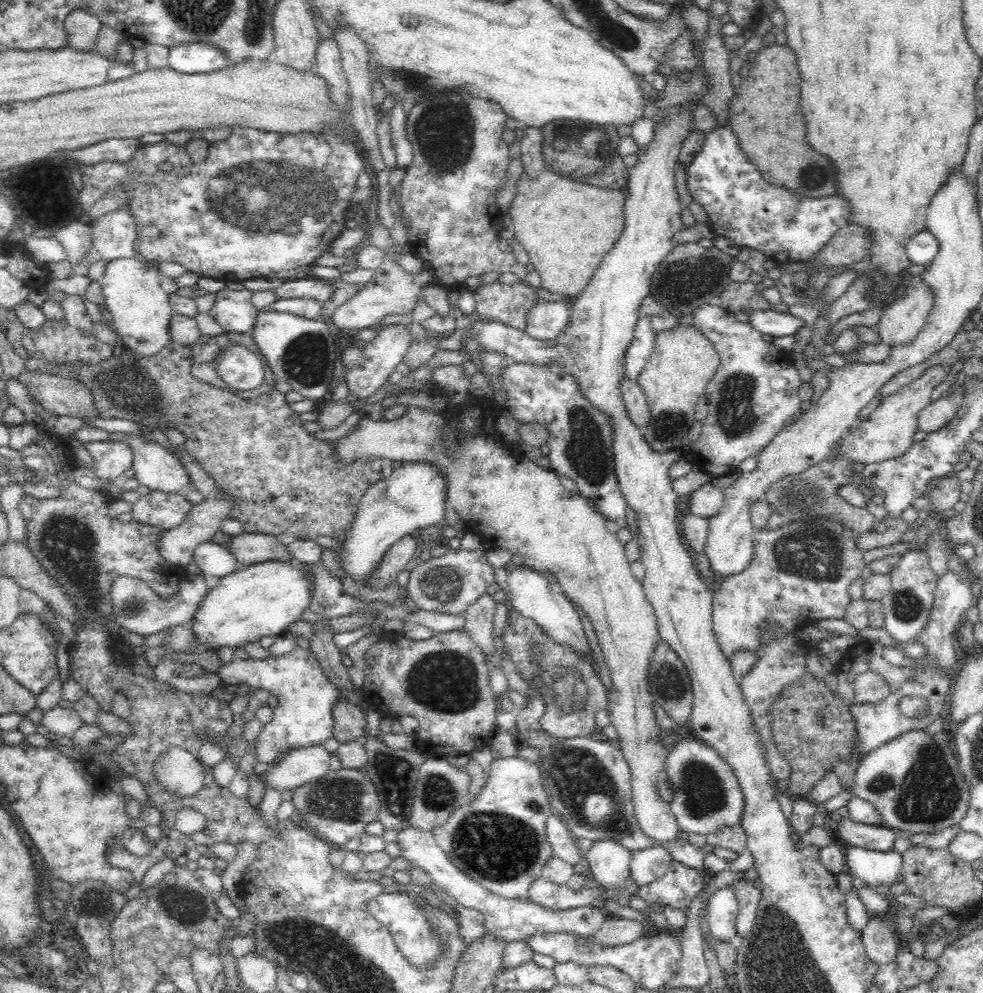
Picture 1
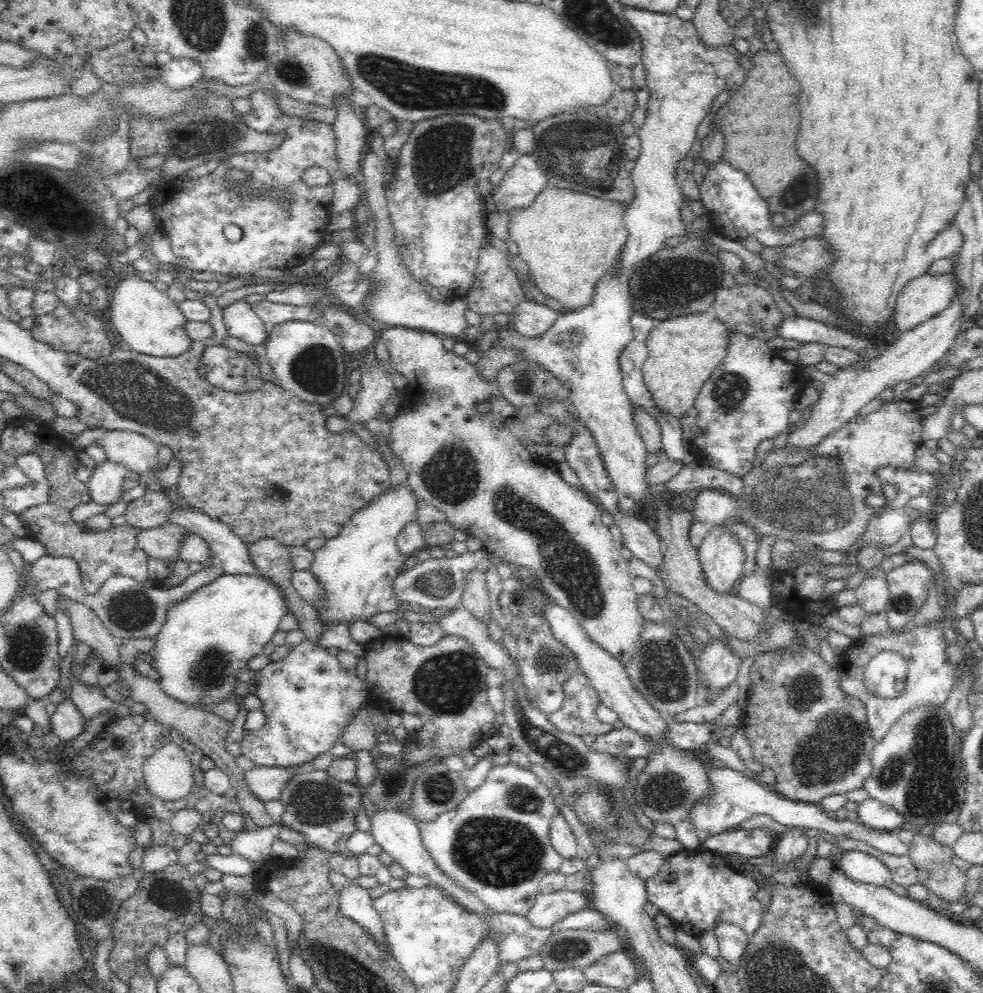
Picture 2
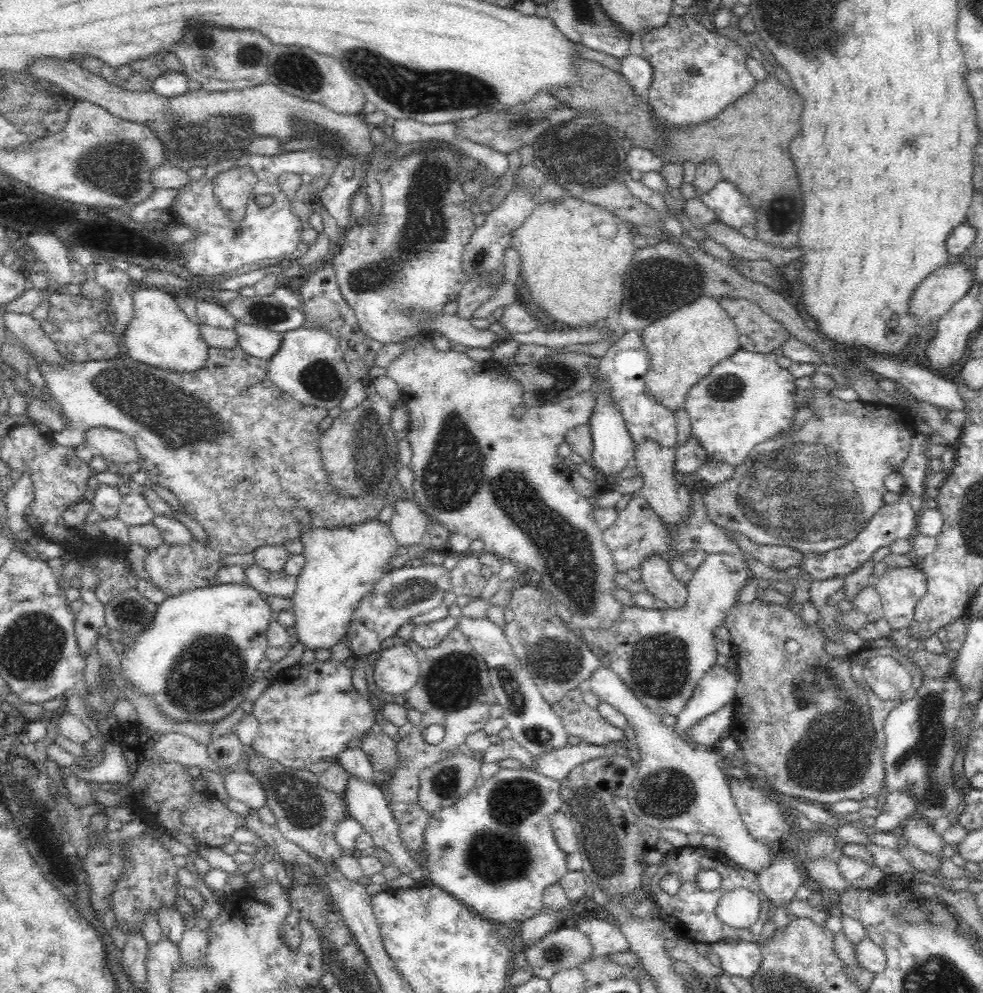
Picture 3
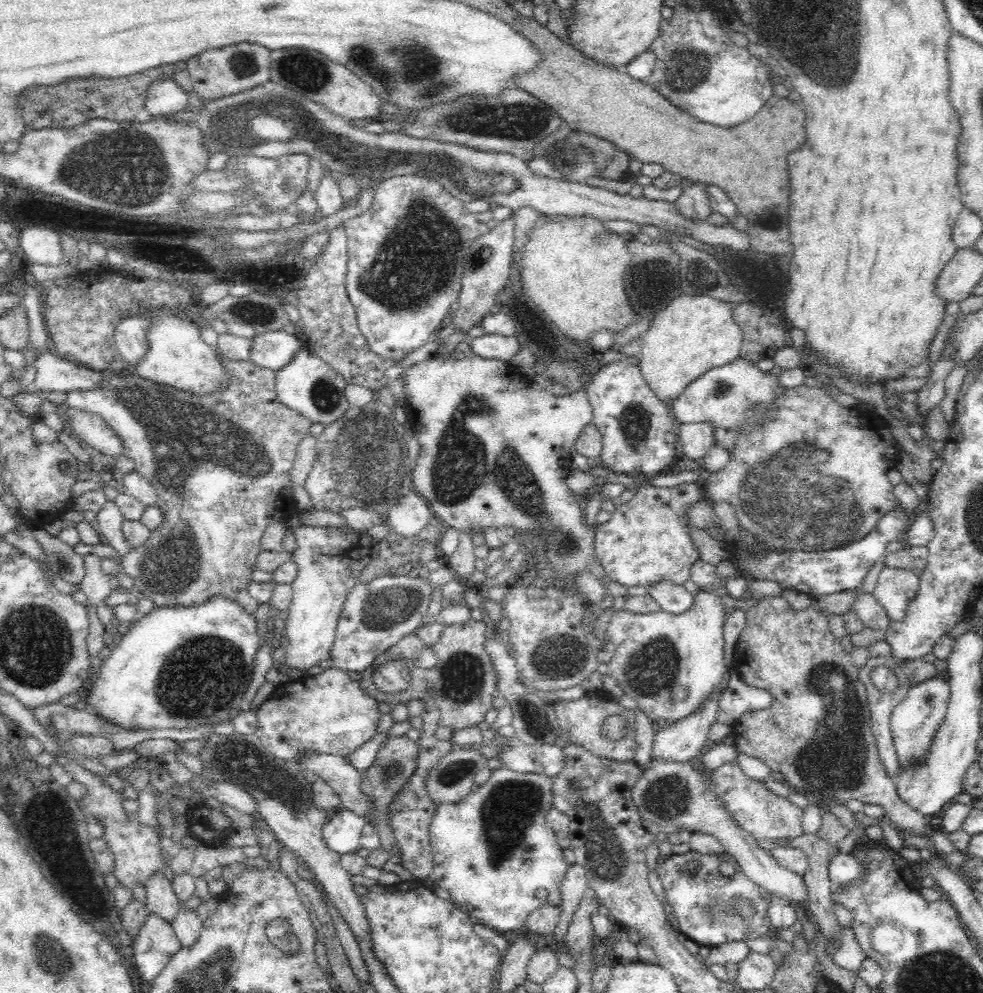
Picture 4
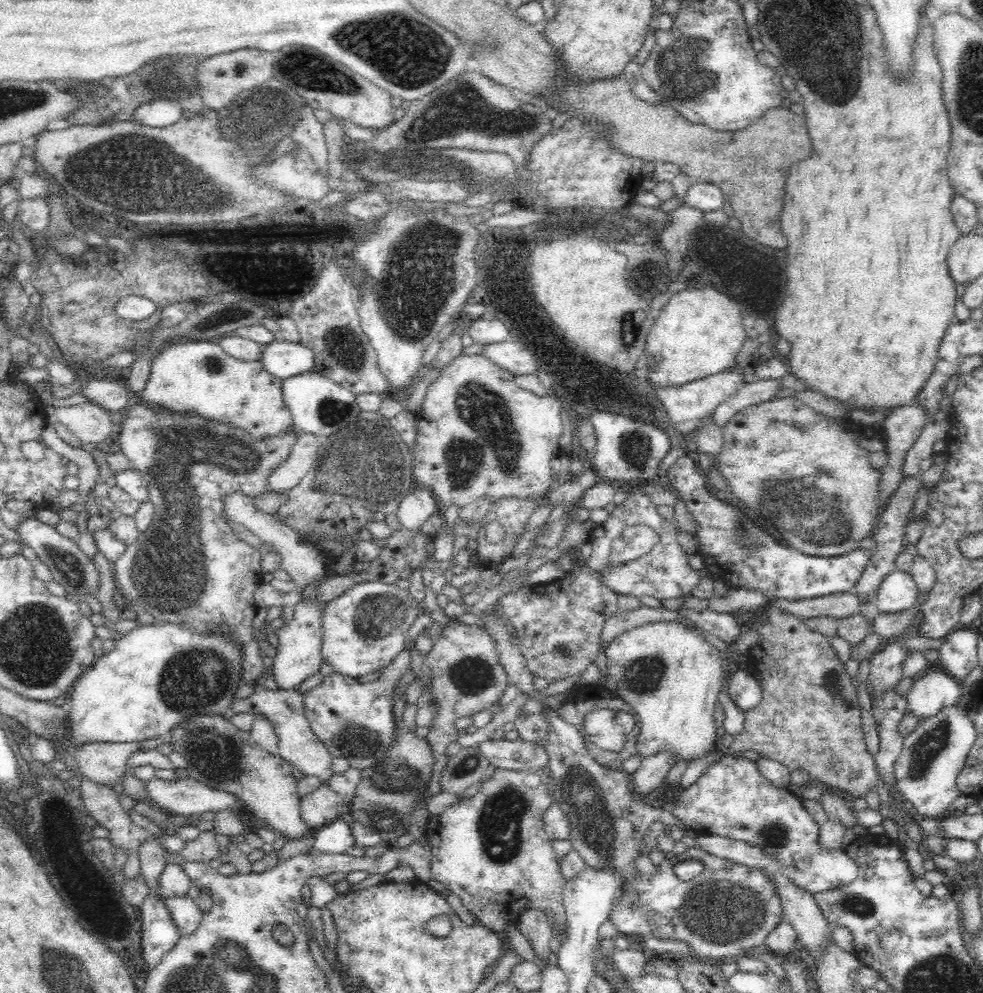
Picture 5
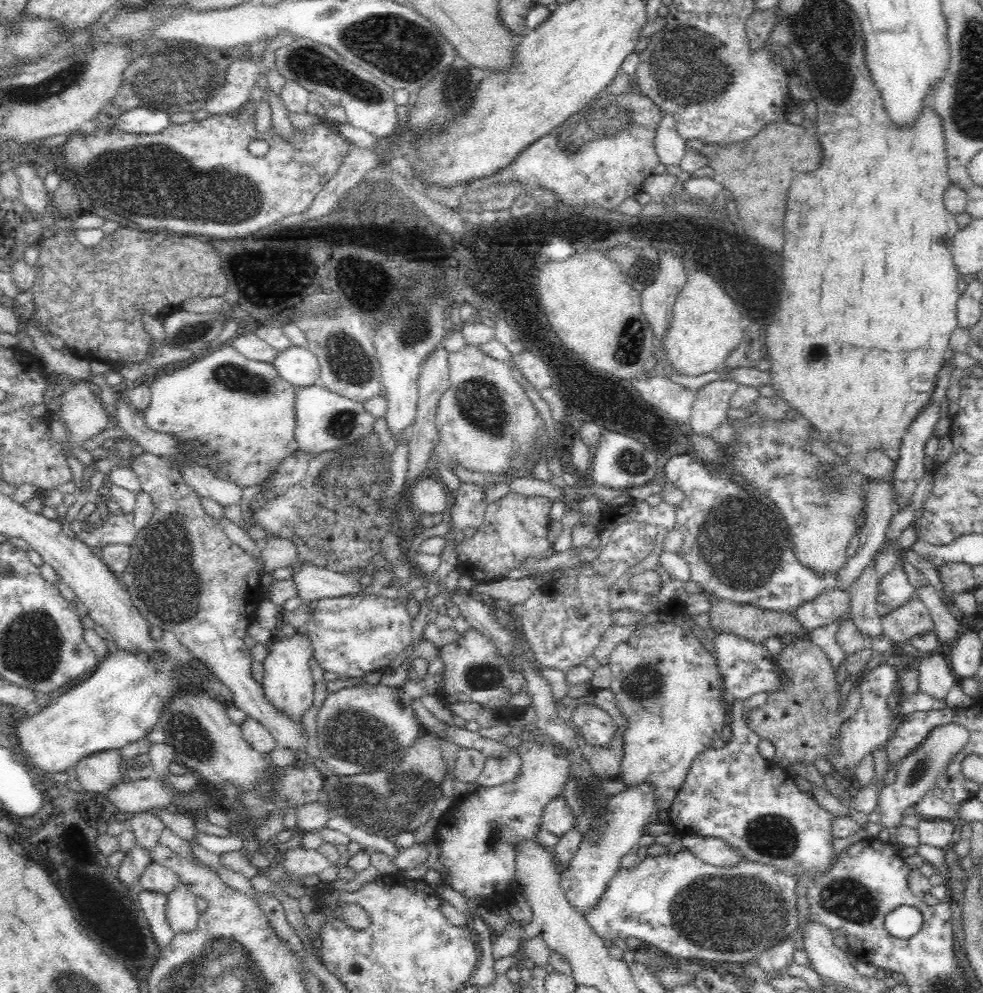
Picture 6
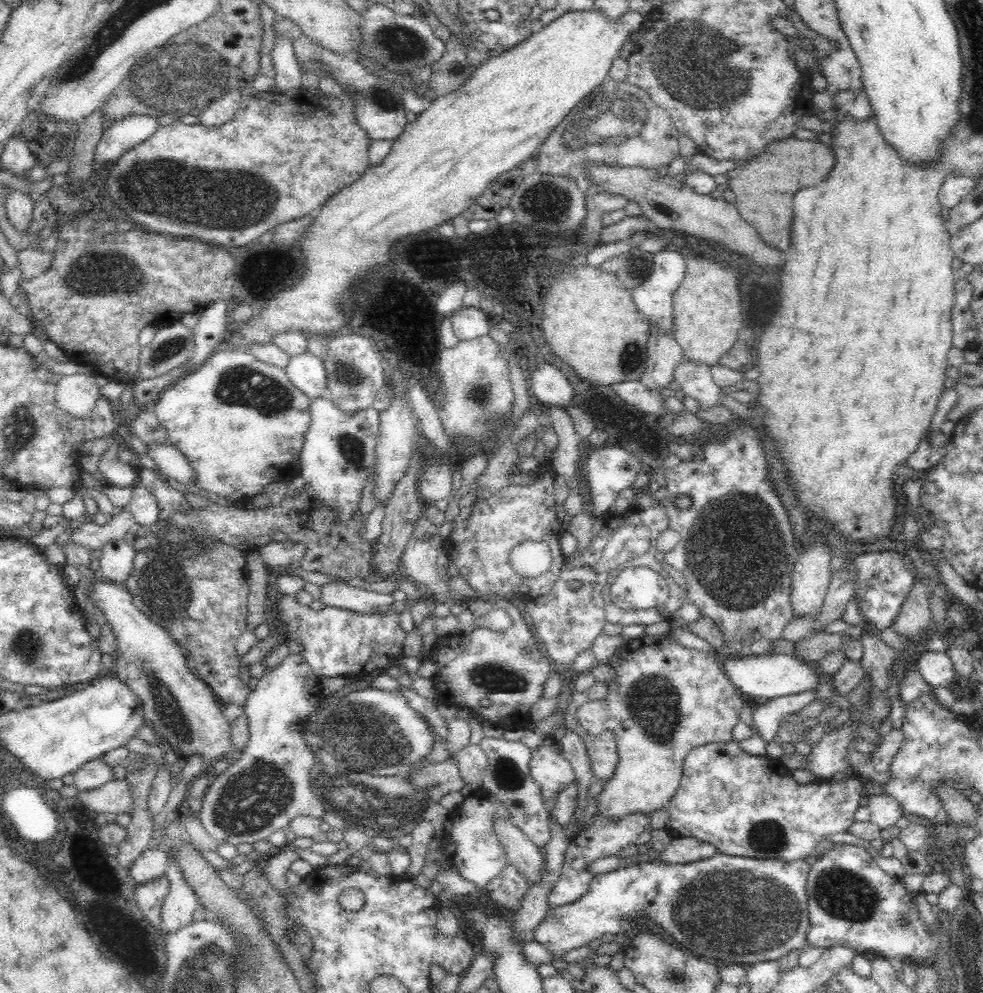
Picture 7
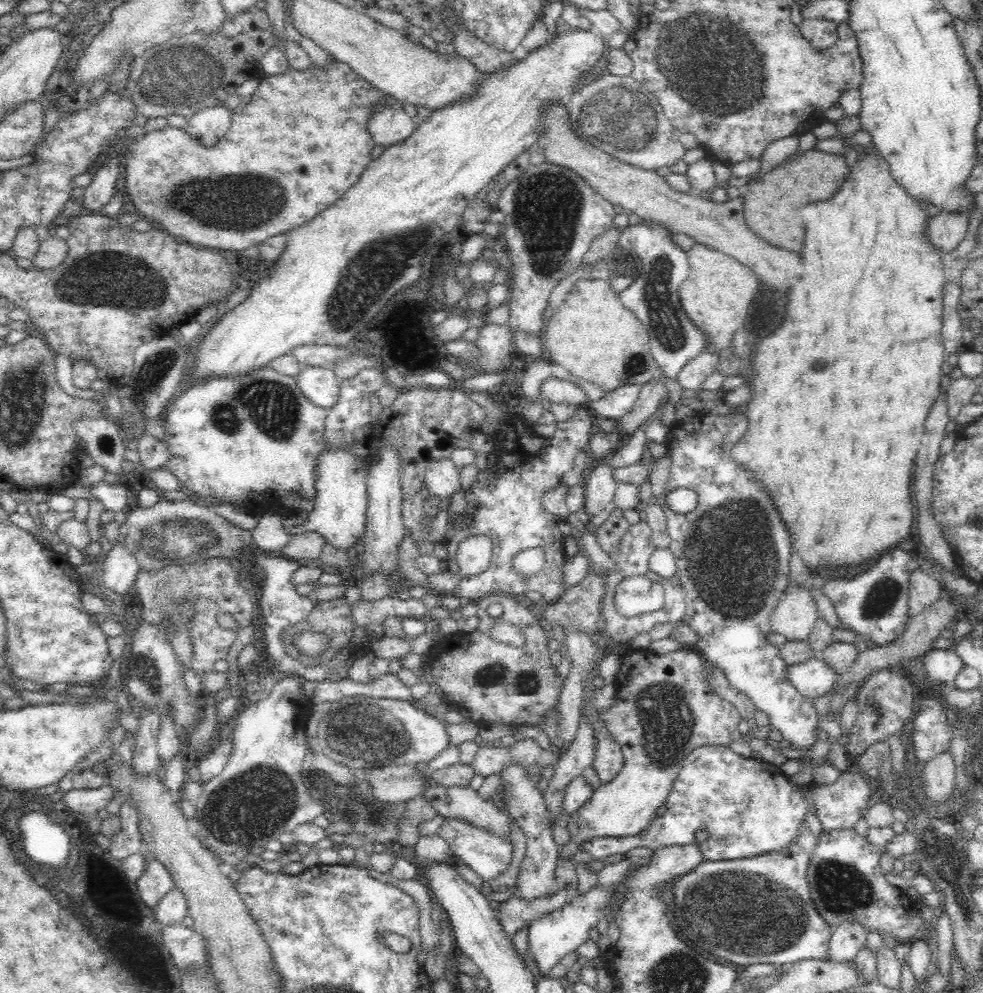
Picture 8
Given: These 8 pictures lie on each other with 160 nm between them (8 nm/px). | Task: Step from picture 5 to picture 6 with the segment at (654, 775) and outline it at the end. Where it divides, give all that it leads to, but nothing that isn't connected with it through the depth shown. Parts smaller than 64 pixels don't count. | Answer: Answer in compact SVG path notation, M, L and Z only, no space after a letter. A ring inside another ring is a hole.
M644 783L626 788L624 792L614 795L607 801L606 819L607 825L603 828L599 839L595 843L588 843L584 839L580 843L580 848L570 862L568 868L559 869L559 887L564 891L569 903L585 918L597 904L612 877L621 869L623 857L628 855L638 843L640 837L645 834L648 818L657 811L656 787L652 783Z

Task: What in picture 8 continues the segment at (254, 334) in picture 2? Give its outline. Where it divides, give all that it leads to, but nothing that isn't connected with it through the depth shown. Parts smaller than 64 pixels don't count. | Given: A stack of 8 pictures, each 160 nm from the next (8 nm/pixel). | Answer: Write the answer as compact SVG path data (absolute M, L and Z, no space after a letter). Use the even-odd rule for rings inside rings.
M302 365L294 378L300 391L316 406L329 409L332 404L336 404L340 380L332 369Z

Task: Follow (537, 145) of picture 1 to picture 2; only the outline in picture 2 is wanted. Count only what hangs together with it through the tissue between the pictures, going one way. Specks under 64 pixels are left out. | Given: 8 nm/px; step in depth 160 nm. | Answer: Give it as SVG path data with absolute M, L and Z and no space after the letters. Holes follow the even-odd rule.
M533 153L522 154L503 176L494 190L496 208L509 212L512 208L528 208L538 192L547 186L546 175Z

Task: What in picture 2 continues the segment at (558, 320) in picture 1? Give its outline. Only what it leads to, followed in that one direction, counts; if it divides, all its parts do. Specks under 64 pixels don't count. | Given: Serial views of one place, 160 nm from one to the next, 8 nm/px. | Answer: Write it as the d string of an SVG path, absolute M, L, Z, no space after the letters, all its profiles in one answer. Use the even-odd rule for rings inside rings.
M529 297L526 301L518 304L516 318L511 326L516 332L524 336L540 336L554 325L559 316L560 313L544 306L544 304L538 304Z

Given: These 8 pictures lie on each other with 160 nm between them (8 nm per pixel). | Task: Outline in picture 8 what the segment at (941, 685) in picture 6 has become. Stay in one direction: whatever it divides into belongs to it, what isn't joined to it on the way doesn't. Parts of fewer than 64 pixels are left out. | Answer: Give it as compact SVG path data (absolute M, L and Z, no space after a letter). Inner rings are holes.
M932 649L921 659L928 678L938 683L954 682L963 666L963 660L952 649Z

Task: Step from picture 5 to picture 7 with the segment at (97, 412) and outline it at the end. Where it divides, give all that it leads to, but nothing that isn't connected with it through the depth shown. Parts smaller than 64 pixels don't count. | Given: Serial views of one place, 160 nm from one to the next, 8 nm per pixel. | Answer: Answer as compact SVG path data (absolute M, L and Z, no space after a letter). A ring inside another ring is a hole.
M95 373L60 376L55 387L56 405L75 418L89 417L101 395L95 379Z

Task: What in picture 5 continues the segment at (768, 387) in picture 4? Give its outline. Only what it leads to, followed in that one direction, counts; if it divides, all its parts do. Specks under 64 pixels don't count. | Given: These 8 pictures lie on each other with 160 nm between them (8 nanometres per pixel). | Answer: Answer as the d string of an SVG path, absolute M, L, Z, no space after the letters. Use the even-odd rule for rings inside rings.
M728 368L726 371L694 380L677 387L655 387L656 396L662 401L674 428L683 433L694 430L701 423L712 416L715 408L731 397L737 388L746 384L745 373Z

